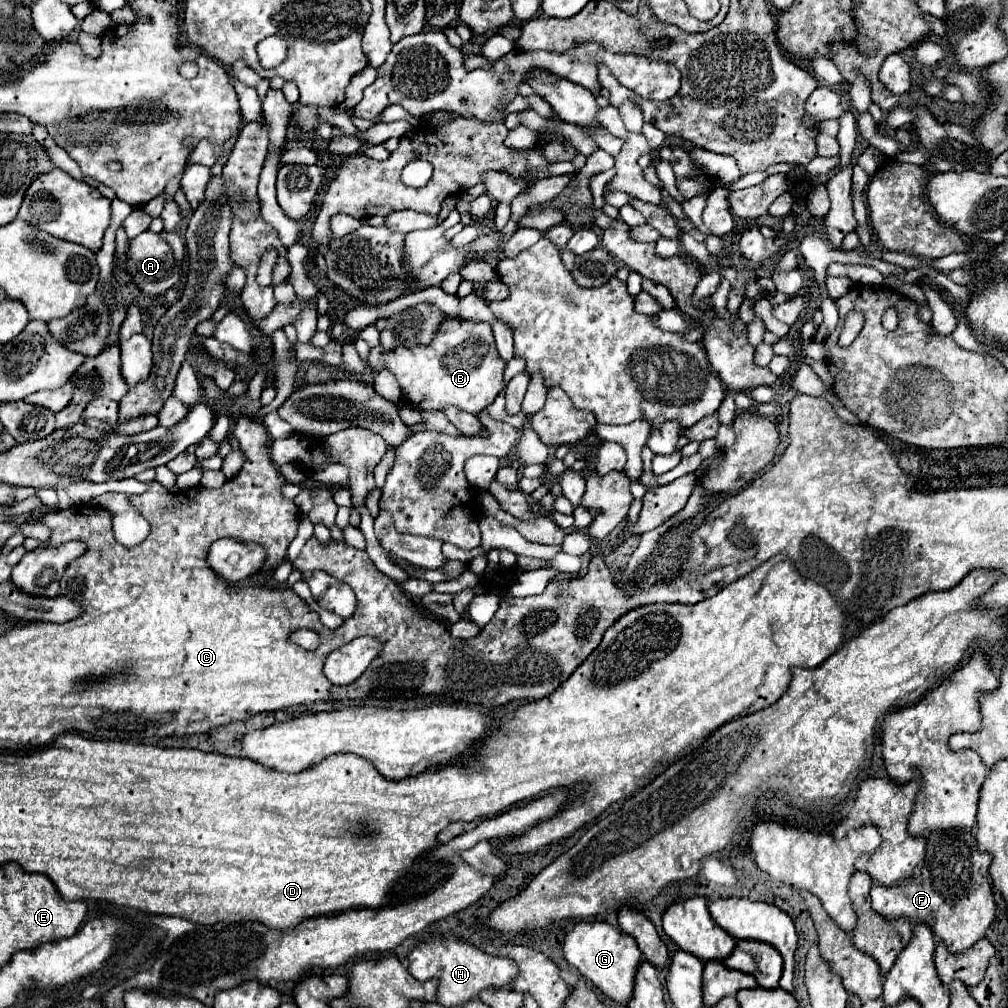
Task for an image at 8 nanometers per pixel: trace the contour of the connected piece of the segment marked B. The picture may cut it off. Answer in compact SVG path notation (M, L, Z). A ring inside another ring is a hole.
M444 320L428 348L396 348L384 352L378 344L370 350L368 366L372 370L390 370L400 382L402 394L412 408L418 410L446 410L456 406L462 412L478 414L494 402L504 388L504 362L496 352L492 328L488 324L474 324L470 320Z

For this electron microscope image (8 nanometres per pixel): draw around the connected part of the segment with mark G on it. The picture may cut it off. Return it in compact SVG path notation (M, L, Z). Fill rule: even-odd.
M578 922L572 932L566 934L562 950L568 964L576 966L580 974L588 982L592 982L604 996L608 996L616 1004L630 1002L634 992L634 976L644 962L644 956L632 936L622 934L620 928L614 928L608 922Z

